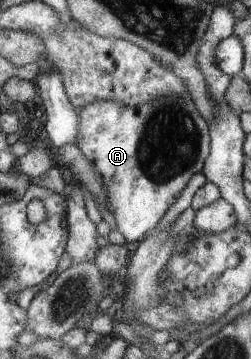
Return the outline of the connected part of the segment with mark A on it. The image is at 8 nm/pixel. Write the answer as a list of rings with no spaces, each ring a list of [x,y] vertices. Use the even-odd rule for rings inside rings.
[[[164,96],[140,106],[124,106],[118,100],[98,100],[86,106],[80,114],[77,146],[108,186],[110,206],[107,210],[113,214],[117,230],[125,237],[126,243],[140,243],[180,198],[188,182],[198,172],[203,173],[210,156],[211,138],[209,123],[193,100],[188,96]]]

